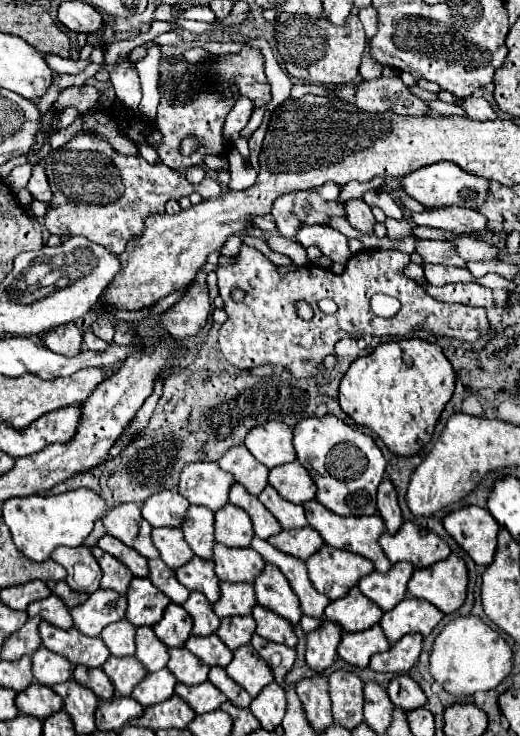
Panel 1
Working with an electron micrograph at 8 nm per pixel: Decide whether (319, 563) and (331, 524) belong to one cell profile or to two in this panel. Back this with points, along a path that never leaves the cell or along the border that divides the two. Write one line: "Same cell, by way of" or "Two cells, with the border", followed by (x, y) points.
Two cells, with the border (324, 544), (332, 545), (337, 549), (351, 551), (351, 553), (356, 553), (370, 559), (374, 563), (375, 570)

